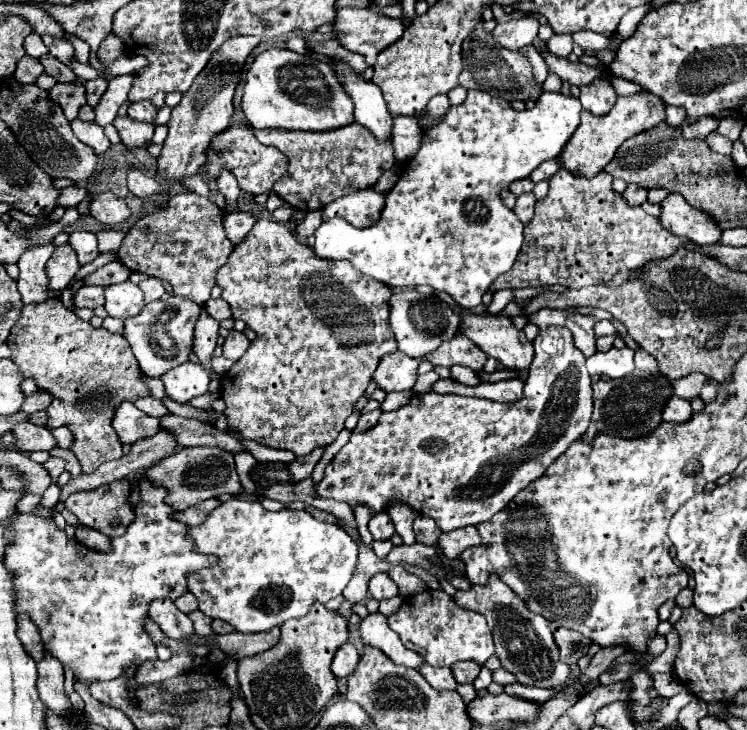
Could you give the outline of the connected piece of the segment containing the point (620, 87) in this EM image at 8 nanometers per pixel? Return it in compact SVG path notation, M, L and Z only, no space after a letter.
M612 78L612 84L618 92L618 96L628 96L628 94L634 94L634 92L642 92L642 88L638 84L632 84L628 80L618 80L618 78Z

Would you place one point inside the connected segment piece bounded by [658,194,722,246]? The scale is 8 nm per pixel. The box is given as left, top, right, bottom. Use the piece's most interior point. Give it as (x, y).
(678, 217)

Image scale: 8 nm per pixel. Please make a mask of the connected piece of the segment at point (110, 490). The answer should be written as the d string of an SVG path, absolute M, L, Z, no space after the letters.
M120 480L92 492L74 492L66 500L66 508L78 516L80 524L114 538L122 536L134 520L134 510L128 506L128 496L130 482Z

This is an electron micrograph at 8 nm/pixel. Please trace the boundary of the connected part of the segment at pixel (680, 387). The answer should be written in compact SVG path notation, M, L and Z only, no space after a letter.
M688 374L688 376L680 378L680 380L670 380L672 394L676 394L676 396L680 396L684 400L690 400L690 398L698 396L704 382L706 382L706 376L702 376L702 374Z

